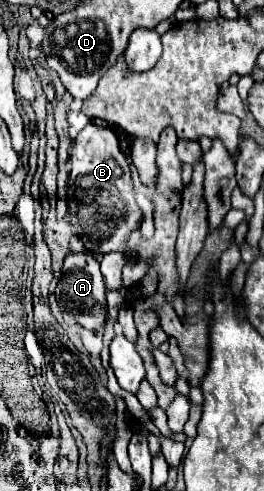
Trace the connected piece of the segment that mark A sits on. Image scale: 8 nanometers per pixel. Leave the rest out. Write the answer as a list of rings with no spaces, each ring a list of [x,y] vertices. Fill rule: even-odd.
[[[70,253],[64,259],[64,267],[62,267],[62,277],[56,285],[56,299],[58,305],[64,313],[74,315],[74,319],[90,331],[98,331],[98,327],[102,327],[106,323],[108,317],[108,305],[106,305],[106,285],[104,285],[104,277],[100,273],[100,265],[98,261],[88,255],[88,253]]]

